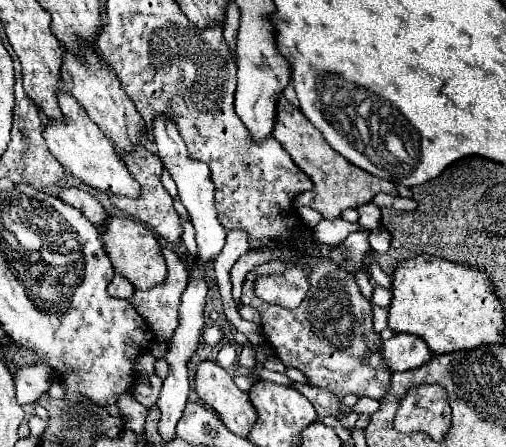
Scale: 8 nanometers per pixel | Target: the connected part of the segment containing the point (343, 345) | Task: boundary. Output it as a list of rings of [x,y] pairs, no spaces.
[[[306,258],[306,260],[312,266],[310,292],[298,308],[286,310],[282,306],[268,304],[254,294],[254,282],[260,276],[274,276],[274,274],[284,270],[284,264],[276,264],[276,262],[262,264],[246,274],[246,280],[242,284],[242,304],[258,310],[258,314],[262,316],[262,334],[264,334],[266,342],[272,346],[272,350],[282,360],[282,364],[286,368],[298,368],[308,378],[308,384],[318,386],[318,388],[326,388],[338,398],[342,398],[346,394],[354,394],[358,398],[368,396],[374,400],[382,400],[388,394],[392,370],[388,368],[388,364],[382,358],[382,338],[372,328],[370,302],[360,294],[356,280],[350,274],[346,274],[344,270],[340,270],[336,264],[332,264],[330,260],[318,260],[318,262],[312,258]]]

